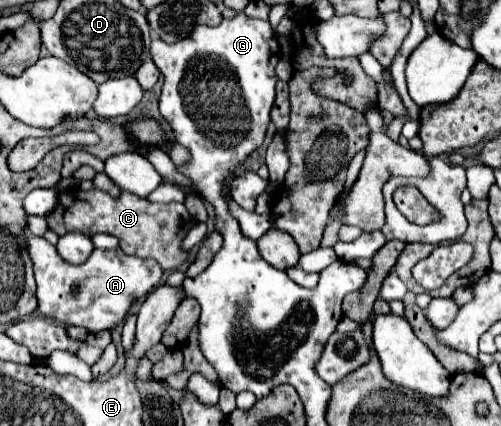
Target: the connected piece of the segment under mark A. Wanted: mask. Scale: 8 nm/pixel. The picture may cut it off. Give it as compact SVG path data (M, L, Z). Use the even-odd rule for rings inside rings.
M28 236L28 252L34 262L34 276L38 284L38 308L42 310L40 314L58 320L60 324L88 328L90 332L112 330L118 322L126 318L130 306L138 298L146 296L154 286L158 286L164 274L156 260L126 256L120 248L95 248L90 258L80 266L66 264L58 256L56 248L40 236ZM74 286L78 288L78 294L72 294Z

